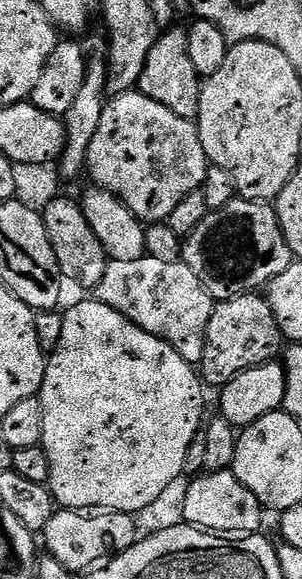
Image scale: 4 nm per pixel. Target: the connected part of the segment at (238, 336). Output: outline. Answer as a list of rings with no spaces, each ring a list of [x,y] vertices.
[[[248,293],[220,299],[213,309],[213,317],[209,317],[209,329],[205,329],[202,382],[208,388],[221,389],[233,381],[233,377],[245,373],[245,369],[257,369],[257,365],[276,362],[284,347],[285,340],[277,325],[277,317],[273,317],[273,309],[269,309],[262,294]]]

